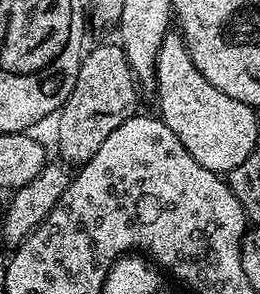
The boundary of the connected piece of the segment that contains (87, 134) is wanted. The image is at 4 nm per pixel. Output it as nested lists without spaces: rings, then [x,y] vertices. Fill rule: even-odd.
[[[121,43],[102,44],[82,56],[80,74],[76,74],[72,94],[60,105],[58,119],[58,152],[63,161],[71,166],[86,164],[96,150],[128,118],[139,111],[140,85],[135,77]]]

